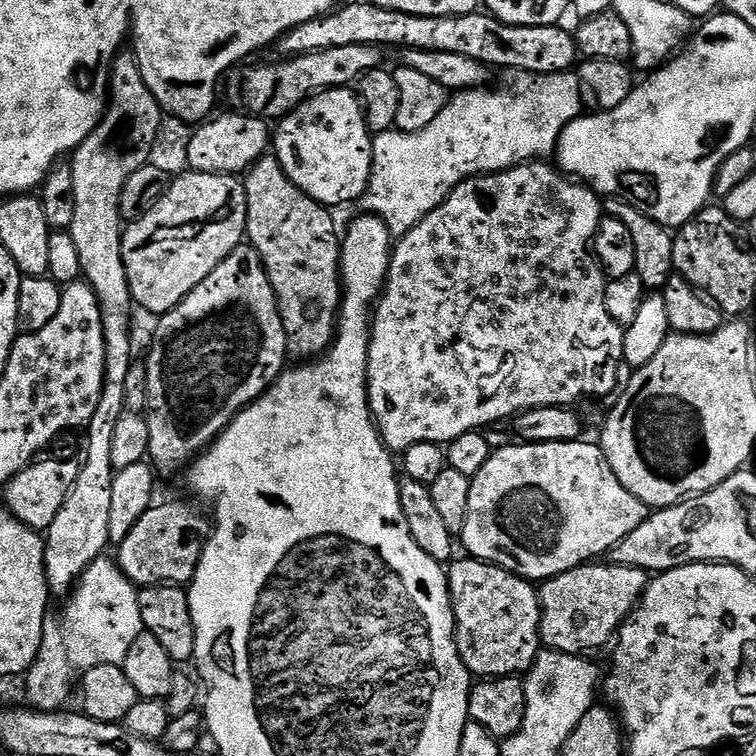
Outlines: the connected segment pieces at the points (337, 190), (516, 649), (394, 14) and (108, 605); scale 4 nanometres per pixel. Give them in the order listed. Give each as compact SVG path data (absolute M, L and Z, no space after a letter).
M351 87L347 88L327 88L325 92L318 92L314 96L302 101L297 108L289 112L287 116L279 121L278 127L274 132L274 154L280 160L282 170L286 175L304 191L307 196L314 198L319 204L333 206L332 204L348 204L351 200L359 201L363 197L365 190L368 189L368 179L372 169L372 137L373 133L368 131L368 123L364 117L364 108L360 105L359 95Z
M453 559L446 571L456 619L456 645L466 670L476 678L527 674L542 651L539 591L496 564L463 559Z
M371 2L348 4L337 7L317 20L302 22L296 28L285 32L278 41L280 56L301 56L314 50L330 50L334 46L358 46L375 44L381 49L400 48L417 52L449 52L466 54L489 69L526 70L534 74L567 72L578 64L576 38L560 24L550 26L514 26L503 24L484 10L477 10L465 16L415 16L402 14L398 10L386 10Z
M108 559L94 561L63 601L60 616L52 614L45 619L44 641L23 681L27 703L38 712L61 711L72 687L77 687L82 674L94 666L123 665L134 638L144 631L137 585L128 581L115 559Z

